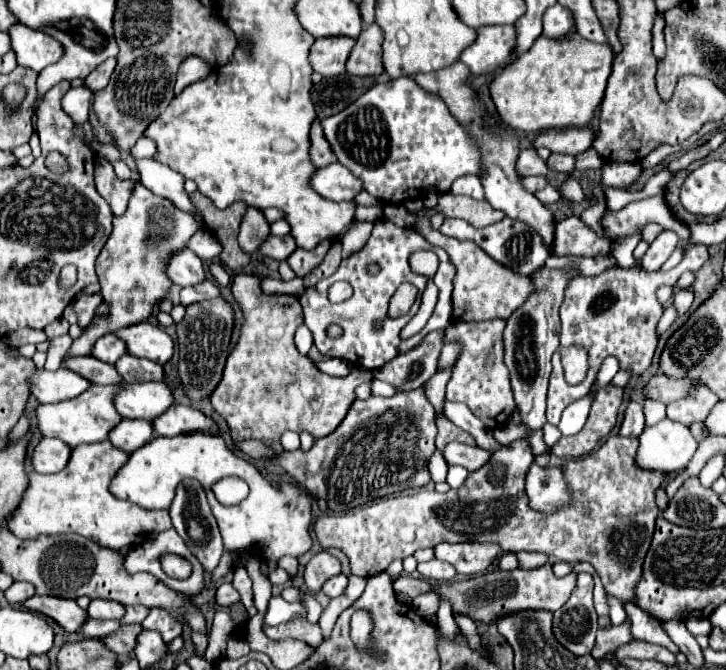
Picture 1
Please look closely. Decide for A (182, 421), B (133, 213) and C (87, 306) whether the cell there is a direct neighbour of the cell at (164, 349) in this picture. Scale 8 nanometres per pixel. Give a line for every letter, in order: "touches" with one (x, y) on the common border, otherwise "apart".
A: apart
B: touches (131, 325)
C: apart

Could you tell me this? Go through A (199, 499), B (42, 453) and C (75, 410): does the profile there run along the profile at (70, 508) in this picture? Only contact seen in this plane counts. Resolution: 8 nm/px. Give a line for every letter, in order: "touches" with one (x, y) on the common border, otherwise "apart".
A: touches (170, 518)
B: touches (56, 471)
C: touches (90, 443)

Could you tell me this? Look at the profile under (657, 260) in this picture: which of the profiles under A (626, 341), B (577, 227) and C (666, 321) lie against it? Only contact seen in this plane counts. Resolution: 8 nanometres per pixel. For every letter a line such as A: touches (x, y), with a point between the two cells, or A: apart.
A: touches (647, 269)
B: apart
C: apart

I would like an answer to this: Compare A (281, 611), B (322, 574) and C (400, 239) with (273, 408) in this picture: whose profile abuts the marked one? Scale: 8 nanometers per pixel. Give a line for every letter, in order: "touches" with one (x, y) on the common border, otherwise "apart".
A: apart
B: apart
C: touches (301, 310)

